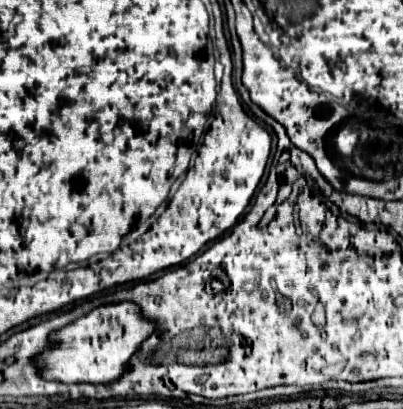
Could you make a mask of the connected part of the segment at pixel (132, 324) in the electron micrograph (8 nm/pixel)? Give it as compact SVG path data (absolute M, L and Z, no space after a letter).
M134 302L104 304L64 328L50 332L48 348L34 358L34 364L44 380L62 384L110 384L130 370L130 358L156 330L158 324L144 318L140 306L134 306Z

